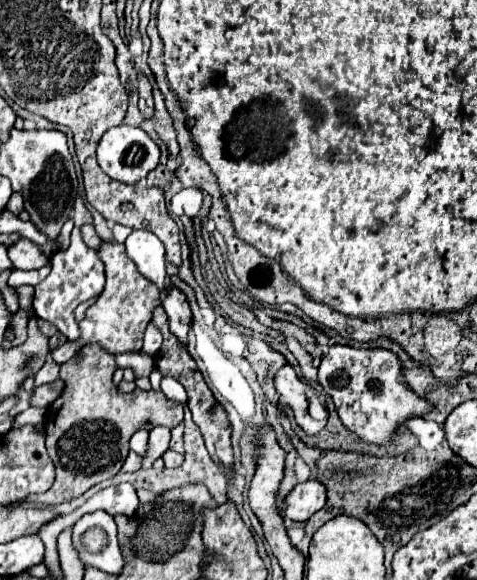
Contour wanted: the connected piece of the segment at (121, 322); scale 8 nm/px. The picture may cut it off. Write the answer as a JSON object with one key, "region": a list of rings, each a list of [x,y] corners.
{"region":[[[103,242],[97,250],[99,258],[105,264],[105,274],[107,274],[107,284],[101,296],[97,298],[95,304],[91,304],[85,312],[85,318],[81,320],[81,336],[73,342],[67,342],[51,352],[53,360],[57,364],[67,362],[73,358],[83,346],[87,344],[99,344],[103,350],[109,354],[123,354],[123,352],[139,352],[141,350],[141,338],[145,334],[147,324],[153,318],[153,310],[161,304],[161,292],[159,288],[147,280],[137,266],[127,258],[125,246],[119,242]]]}

